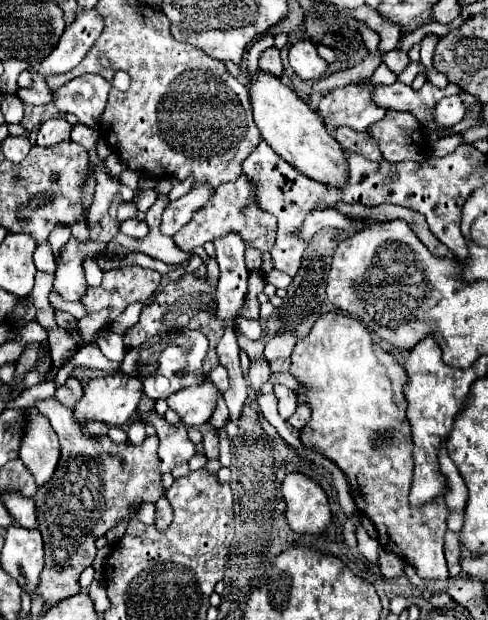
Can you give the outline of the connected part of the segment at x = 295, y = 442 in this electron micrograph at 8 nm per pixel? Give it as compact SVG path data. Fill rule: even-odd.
M271 392L271 394L259 394L257 400L259 400L259 406L261 406L261 410L263 410L263 416L277 428L277 432L283 440L287 441L287 443L293 447L304 450L308 449L301 444L299 437L292 434L291 430L287 428L287 422L279 416L279 412L277 412L277 398L275 398L273 392Z

